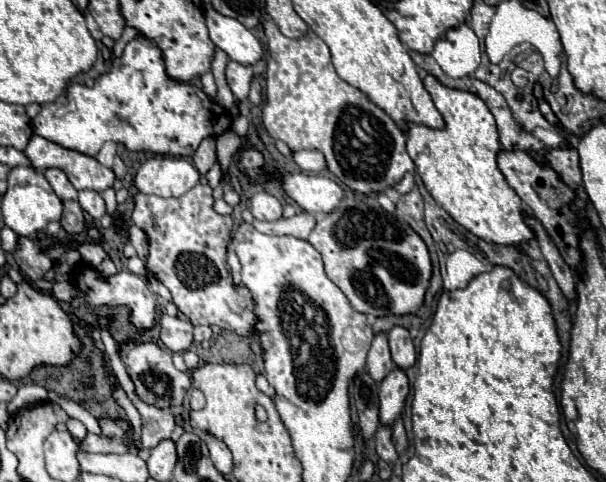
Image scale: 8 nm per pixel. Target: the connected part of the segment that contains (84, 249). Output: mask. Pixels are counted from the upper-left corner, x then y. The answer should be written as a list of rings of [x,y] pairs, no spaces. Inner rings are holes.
[[[84,243],[84,245],[76,247],[76,249],[80,251],[82,261],[88,263],[88,265],[92,265],[92,267],[98,267],[104,259],[108,259],[108,253],[106,253],[104,247],[98,245],[98,243]]]

